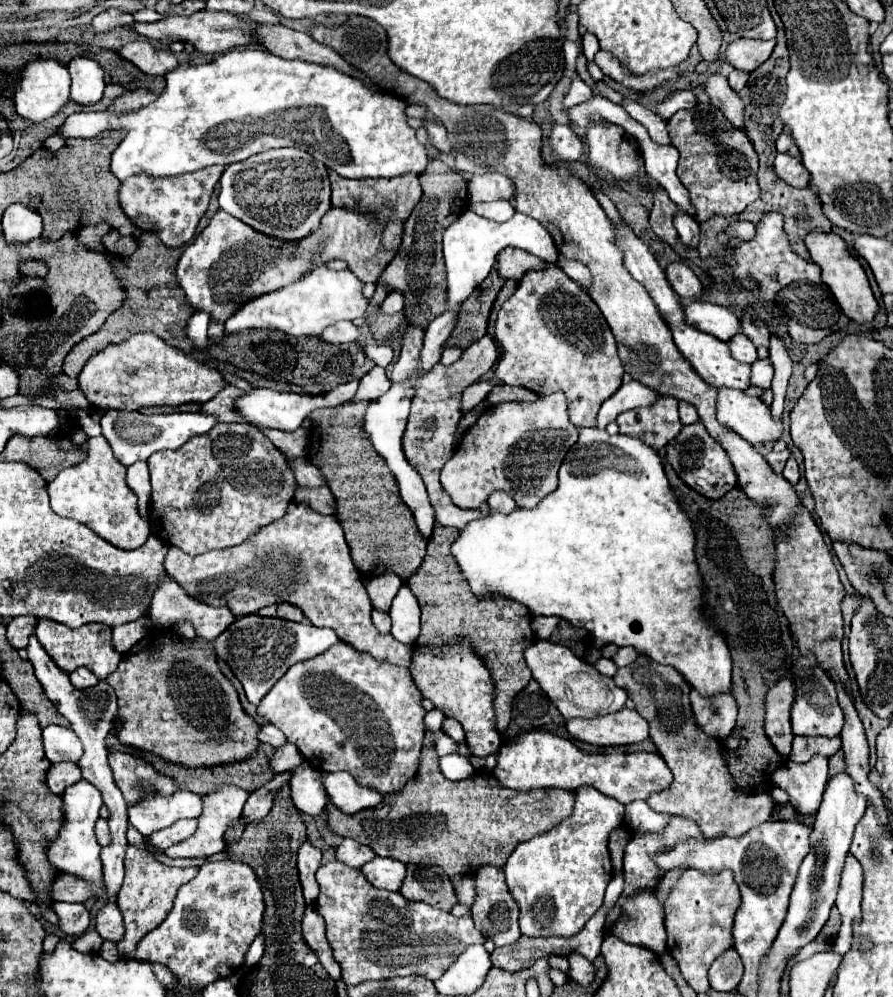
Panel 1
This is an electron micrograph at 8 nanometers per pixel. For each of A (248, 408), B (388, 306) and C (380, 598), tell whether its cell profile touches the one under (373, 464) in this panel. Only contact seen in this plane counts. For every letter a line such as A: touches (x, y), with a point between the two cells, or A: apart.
A: touches (329, 407)
B: apart
C: touches (388, 573)

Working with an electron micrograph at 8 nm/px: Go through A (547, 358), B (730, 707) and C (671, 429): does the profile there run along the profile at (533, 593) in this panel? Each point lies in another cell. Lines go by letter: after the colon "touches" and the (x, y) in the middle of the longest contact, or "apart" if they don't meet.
A: touches (600, 407)
B: touches (710, 693)
C: touches (641, 441)

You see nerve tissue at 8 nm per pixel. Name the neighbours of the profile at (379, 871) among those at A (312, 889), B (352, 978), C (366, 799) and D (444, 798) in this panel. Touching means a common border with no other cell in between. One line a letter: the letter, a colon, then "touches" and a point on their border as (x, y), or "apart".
A: apart
B: touches (374, 884)
C: apart
D: touches (392, 858)

